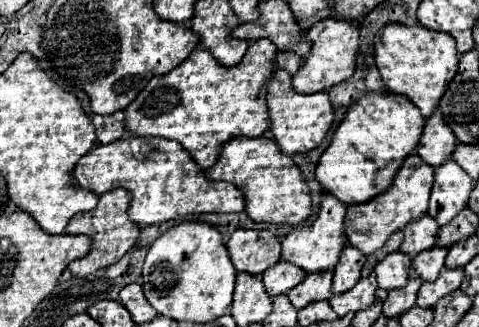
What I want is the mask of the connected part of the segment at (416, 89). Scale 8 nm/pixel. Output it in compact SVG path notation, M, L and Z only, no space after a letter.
M387 24L387 28L383 28L381 42L375 44L375 64L387 88L395 94L407 96L425 118L435 112L439 98L457 72L457 62L459 52L455 48L455 38L423 28L421 24Z

